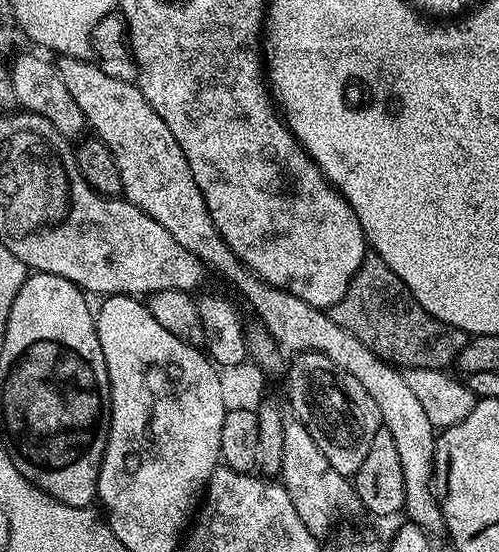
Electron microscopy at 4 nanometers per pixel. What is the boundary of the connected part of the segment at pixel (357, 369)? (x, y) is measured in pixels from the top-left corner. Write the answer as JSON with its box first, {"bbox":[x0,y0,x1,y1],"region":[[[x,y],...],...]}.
{"bbox":[58,57,444,535],"region":[[[60,57],[58,68],[62,83],[66,83],[66,91],[70,91],[74,103],[82,107],[87,128],[110,147],[114,163],[118,163],[118,175],[122,175],[123,196],[127,201],[150,215],[150,219],[162,223],[162,227],[166,227],[166,231],[170,231],[170,235],[174,235],[174,239],[178,239],[178,243],[182,243],[182,247],[193,253],[205,267],[225,277],[248,300],[253,311],[260,316],[259,324],[281,350],[289,349],[292,355],[326,355],[330,363],[342,367],[342,371],[354,375],[354,379],[366,387],[374,403],[378,403],[383,428],[394,435],[394,443],[398,446],[402,479],[406,483],[403,512],[408,513],[407,520],[419,525],[429,535],[443,534],[444,510],[436,496],[432,472],[438,433],[430,419],[426,419],[422,403],[418,403],[414,391],[410,391],[410,383],[406,383],[404,373],[374,355],[374,351],[370,351],[366,343],[354,339],[350,331],[338,327],[325,310],[266,283],[241,263],[238,255],[230,251],[226,239],[222,239],[214,219],[210,219],[206,199],[202,199],[202,191],[198,191],[198,183],[194,183],[190,163],[186,155],[182,155],[182,147],[178,147],[178,139],[170,135],[170,127],[166,127],[166,123],[158,119],[154,107],[146,103],[139,85],[114,79],[106,75],[99,65],[79,57]]]}

